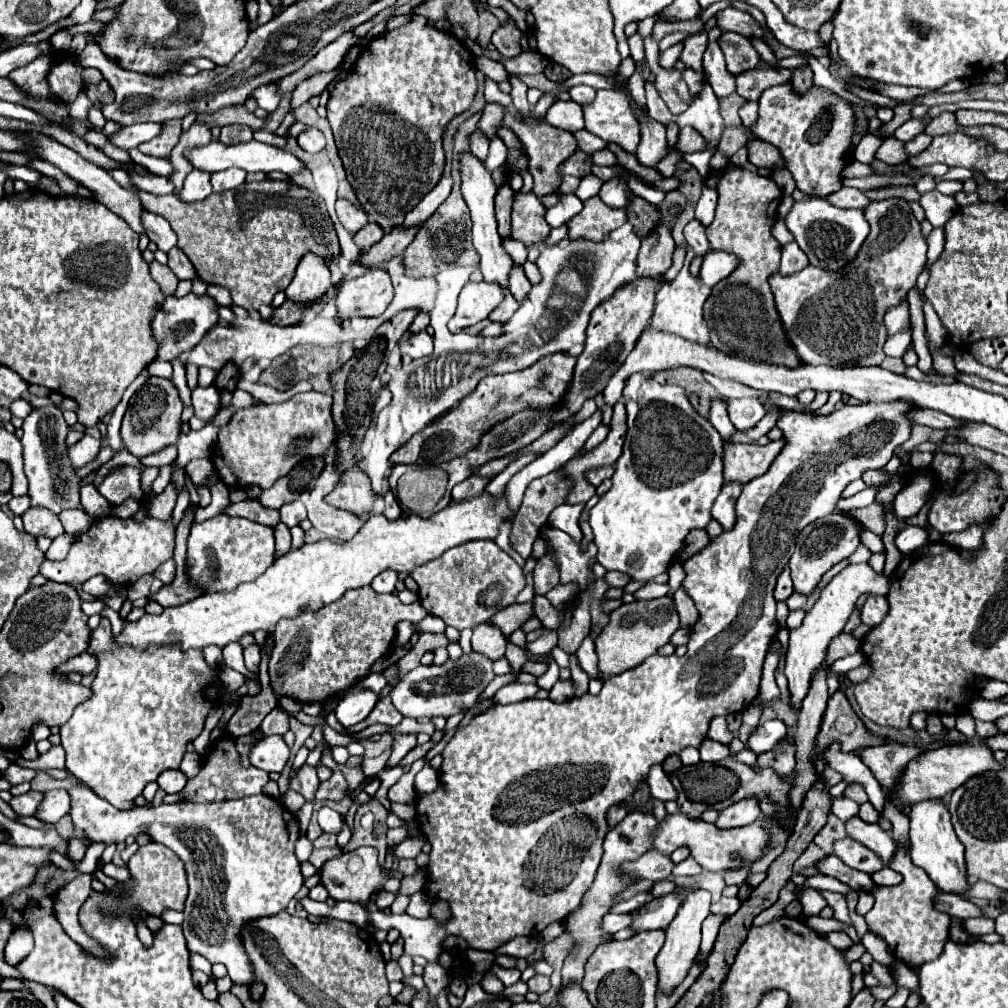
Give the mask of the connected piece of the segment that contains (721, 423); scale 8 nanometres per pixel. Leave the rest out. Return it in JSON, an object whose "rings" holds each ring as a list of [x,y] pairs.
{"rings":[[[712,401],[712,409],[710,409],[710,423],[716,427],[716,431],[722,435],[722,439],[726,443],[732,441],[734,433],[736,433],[736,427],[730,423],[728,419],[728,411],[726,411],[726,405],[722,401]]]}

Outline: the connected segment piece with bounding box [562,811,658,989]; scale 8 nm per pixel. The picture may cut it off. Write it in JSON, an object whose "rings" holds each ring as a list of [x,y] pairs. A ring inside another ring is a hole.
{"rings":[[[630,813],[628,817],[624,817],[606,837],[604,841],[604,855],[602,855],[602,863],[598,867],[596,879],[590,885],[590,889],[584,893],[582,903],[578,909],[574,909],[568,917],[566,917],[566,929],[564,933],[568,933],[572,937],[572,945],[576,947],[576,951],[572,951],[566,959],[564,959],[564,967],[562,967],[562,989],[570,983],[580,983],[584,977],[584,965],[588,961],[588,957],[604,943],[612,941],[612,935],[608,935],[606,931],[602,931],[602,919],[604,915],[608,915],[608,911],[614,905],[614,899],[618,895],[622,895],[630,885],[638,883],[640,877],[628,871],[622,871],[622,863],[626,861],[636,861],[640,859],[646,851],[650,851],[654,847],[654,831],[658,827],[658,821],[654,815],[646,815],[646,813]]]}

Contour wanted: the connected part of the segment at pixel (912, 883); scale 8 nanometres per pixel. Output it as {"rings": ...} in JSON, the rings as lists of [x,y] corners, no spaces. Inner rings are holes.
{"rings":[[[898,847],[896,859],[892,859],[890,867],[898,871],[904,881],[898,887],[876,887],[876,903],[864,919],[868,923],[868,933],[882,937],[896,959],[904,961],[910,969],[918,969],[924,963],[934,961],[942,953],[948,941],[950,915],[934,907],[934,899],[938,893],[936,885],[928,879],[924,869],[916,867],[910,861],[910,855],[904,855],[902,847]]]}

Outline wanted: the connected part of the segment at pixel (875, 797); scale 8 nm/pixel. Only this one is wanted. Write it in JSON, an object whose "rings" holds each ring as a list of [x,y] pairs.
{"rings":[[[828,751],[828,767],[836,769],[843,779],[840,783],[833,786],[829,793],[833,797],[840,797],[852,781],[860,783],[866,793],[868,793],[868,801],[874,805],[874,809],[878,811],[880,819],[878,825],[884,831],[890,831],[890,821],[882,815],[884,811],[884,793],[880,791],[880,785],[876,783],[876,777],[872,775],[872,771],[868,771],[868,767],[862,763],[862,759],[854,757],[852,753],[842,753],[842,751]]]}

